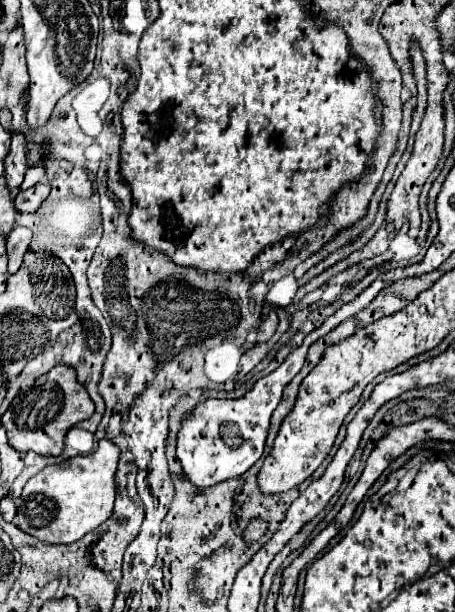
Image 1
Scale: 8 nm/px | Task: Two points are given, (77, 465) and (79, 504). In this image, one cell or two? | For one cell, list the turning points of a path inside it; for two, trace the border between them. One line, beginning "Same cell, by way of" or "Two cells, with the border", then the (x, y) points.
Same cell, by way of (77, 485)

